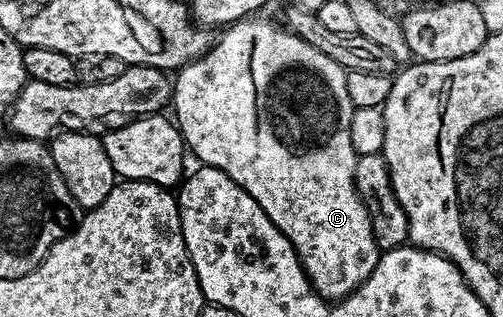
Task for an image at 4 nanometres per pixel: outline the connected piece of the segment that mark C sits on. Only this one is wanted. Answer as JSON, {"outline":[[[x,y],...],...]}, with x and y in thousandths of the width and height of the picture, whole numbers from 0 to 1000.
{"outline":[[[497,50],[481,66],[465,69],[441,104],[447,110],[433,132],[429,123],[429,132],[400,180],[374,196],[350,224],[340,347],[346,347],[342,356],[348,363],[352,401],[360,410],[360,429],[368,438],[374,483],[382,495],[386,486],[394,498],[390,505],[394,514],[425,524],[451,543],[451,555],[459,555],[459,568],[467,568],[475,593],[491,603],[507,631],[507,644],[515,644],[515,656],[531,669],[547,719],[555,719],[555,732],[563,732],[563,744],[579,757],[586,795],[598,811],[598,839],[634,937],[648,946],[676,946],[690,937],[702,915],[716,909],[734,880],[738,858],[746,858],[761,798],[746,757],[742,678],[734,672],[706,593],[706,524],[714,489],[706,479],[706,454],[698,454],[698,379],[706,338],[698,328],[698,303],[690,297],[688,224],[674,202],[666,202],[658,177],[642,177],[634,151],[618,151],[618,139],[586,114],[581,95],[573,88],[557,95],[547,73],[519,54],[527,50]]]}

